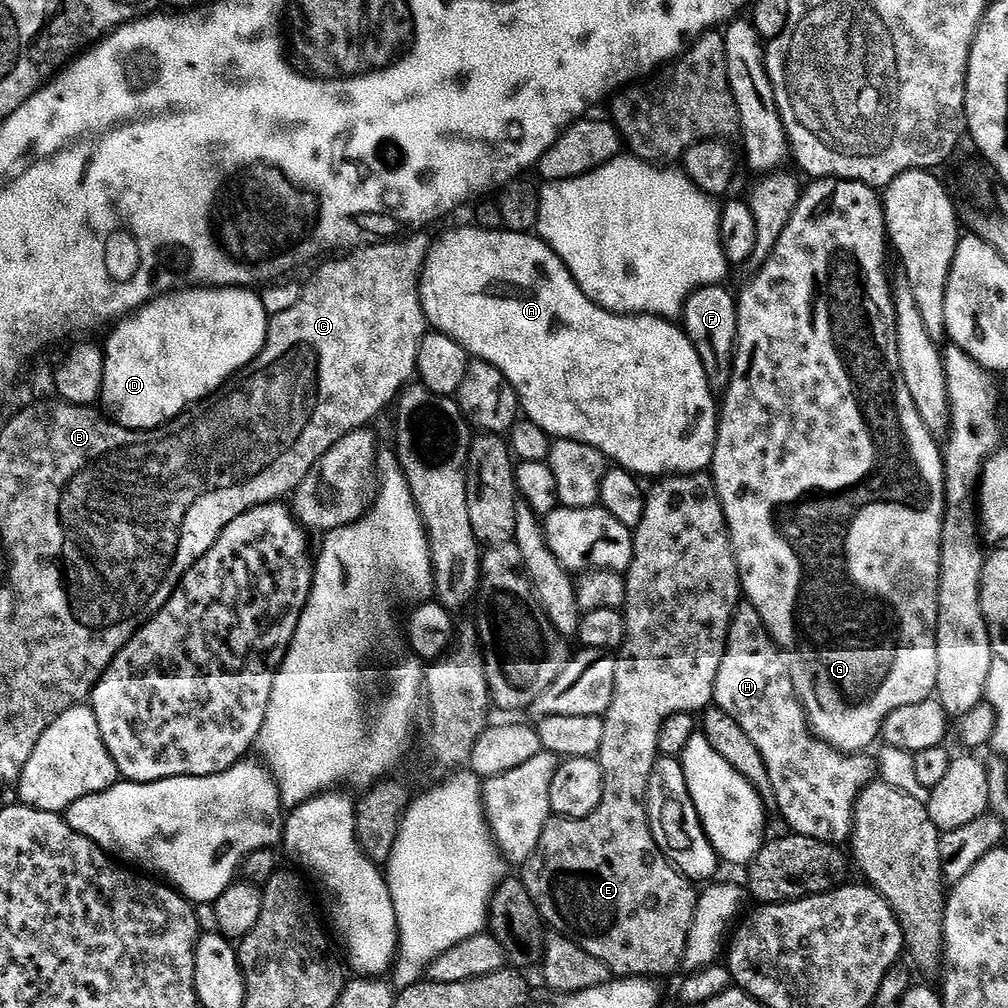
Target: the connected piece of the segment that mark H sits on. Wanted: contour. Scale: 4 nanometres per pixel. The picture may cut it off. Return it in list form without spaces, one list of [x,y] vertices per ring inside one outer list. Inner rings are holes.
[[[747,602],[736,607],[732,615],[732,625],[728,631],[728,645],[722,658],[722,666],[718,666],[716,679],[715,707],[722,709],[750,737],[750,742],[758,746],[758,754],[762,754],[762,762],[766,762],[766,770],[770,774],[770,783],[776,795],[775,807],[780,807],[784,820],[797,836],[814,838],[827,844],[844,846],[852,839],[856,799],[867,784],[873,783],[878,772],[878,764],[865,754],[849,754],[833,748],[831,744],[813,735],[804,712],[804,703],[796,692],[792,681],[790,665],[785,653],[776,645],[772,635],[764,627],[758,610]]]

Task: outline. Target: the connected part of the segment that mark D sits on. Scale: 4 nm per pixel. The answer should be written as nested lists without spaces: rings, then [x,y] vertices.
[[[188,286],[183,290],[157,295],[143,308],[133,311],[123,320],[116,321],[107,333],[108,341],[102,345],[102,404],[109,408],[107,411],[111,419],[133,432],[163,428],[189,408],[219,392],[241,368],[248,367],[255,360],[266,342],[269,319],[270,315],[263,308],[261,293],[252,288]]]

